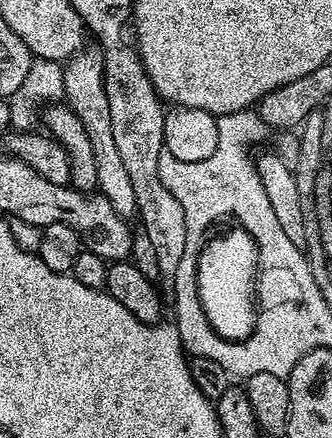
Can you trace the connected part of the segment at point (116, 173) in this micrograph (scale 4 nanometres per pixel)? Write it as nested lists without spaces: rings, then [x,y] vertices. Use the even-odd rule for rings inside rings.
[[[84,48],[78,54],[68,58],[63,67],[63,98],[71,107],[93,146],[93,155],[97,164],[98,193],[107,198],[122,218],[131,220],[136,217],[137,199],[133,194],[133,183],[129,180],[127,169],[117,150],[113,132],[110,131],[109,102],[106,100],[105,80],[103,78],[103,59],[100,51]]]

